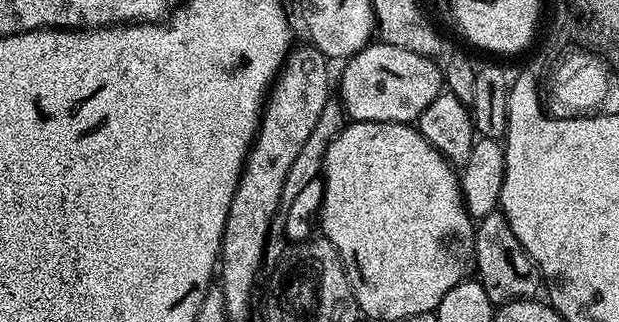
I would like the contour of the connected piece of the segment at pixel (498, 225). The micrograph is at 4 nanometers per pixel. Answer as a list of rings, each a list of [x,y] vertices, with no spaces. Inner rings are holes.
[[[500,210],[477,221],[474,230],[474,267],[476,279],[484,286],[484,294],[488,294],[495,306],[537,297],[544,284],[534,259],[527,254],[524,246],[520,246],[520,238],[512,234],[512,226],[508,226],[508,218]]]

